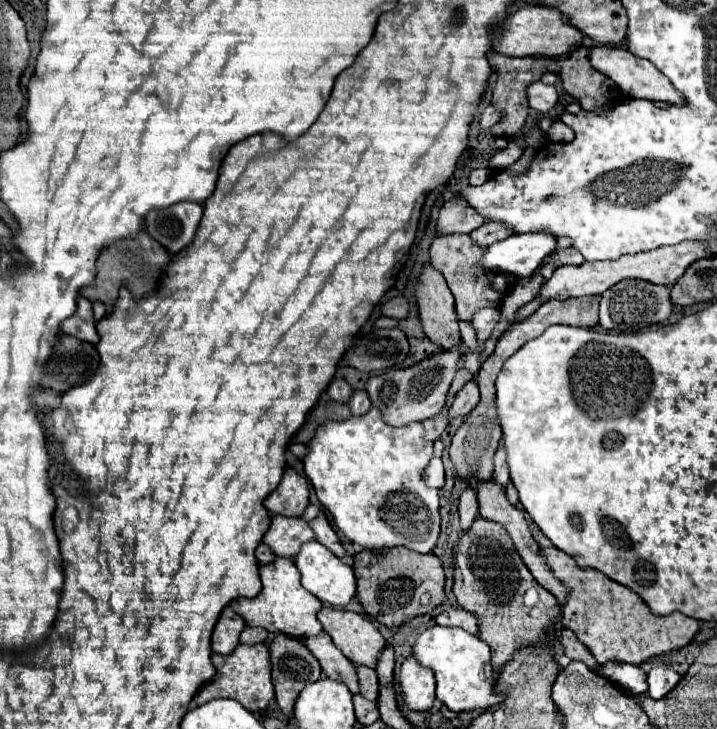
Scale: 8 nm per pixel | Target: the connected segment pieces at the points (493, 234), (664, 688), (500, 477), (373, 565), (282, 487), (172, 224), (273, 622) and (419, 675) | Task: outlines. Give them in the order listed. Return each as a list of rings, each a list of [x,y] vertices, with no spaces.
[[[487,222],[479,230],[473,230],[471,238],[479,246],[491,246],[491,244],[495,244],[495,242],[499,242],[511,234],[513,234],[513,230],[509,226],[503,226],[501,222]]]
[[[651,668],[649,674],[647,674],[647,684],[649,684],[649,690],[647,694],[655,700],[663,698],[665,694],[669,694],[681,680],[681,674],[673,672],[673,670],[667,670],[667,668]]]
[[[499,446],[497,454],[495,454],[495,472],[493,472],[493,478],[495,478],[499,484],[503,484],[503,486],[507,486],[507,482],[509,482],[507,456],[505,456],[505,450],[503,450],[503,446]]]
[[[393,548],[387,554],[363,550],[353,556],[353,572],[357,578],[357,598],[365,614],[387,628],[399,628],[445,602],[445,572],[435,554],[419,554],[405,548]]]
[[[287,468],[277,490],[265,500],[265,508],[273,516],[301,516],[309,504],[309,484],[293,468]]]
[[[177,202],[163,210],[151,210],[145,218],[145,230],[161,242],[169,254],[183,250],[195,236],[203,206],[197,202]]]
[[[277,558],[271,564],[259,568],[263,590],[255,598],[237,598],[229,606],[245,620],[247,626],[261,626],[273,634],[287,634],[293,638],[309,638],[323,632],[317,612],[323,602],[307,592],[299,582],[299,570],[291,558]]]
[[[409,656],[399,674],[403,686],[403,700],[411,710],[427,710],[435,700],[435,674],[427,666],[419,666],[413,656]]]

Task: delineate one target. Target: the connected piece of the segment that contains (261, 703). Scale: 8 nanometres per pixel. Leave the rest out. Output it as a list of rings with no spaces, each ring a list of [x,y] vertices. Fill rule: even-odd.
[[[239,644],[233,654],[229,654],[229,656],[213,654],[211,660],[213,660],[213,666],[217,668],[217,674],[209,684],[205,684],[199,690],[199,694],[193,698],[193,706],[207,704],[207,702],[211,702],[215,698],[237,700],[249,712],[257,712],[257,710],[263,710],[263,708],[269,706],[269,702],[273,700],[275,694],[273,694],[273,684],[271,684],[269,648],[265,644],[255,644],[255,646]]]

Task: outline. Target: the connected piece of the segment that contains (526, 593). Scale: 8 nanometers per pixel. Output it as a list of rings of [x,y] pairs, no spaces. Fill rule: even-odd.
[[[475,518],[469,530],[465,530],[459,540],[455,542],[455,584],[453,594],[461,608],[473,612],[479,618],[479,638],[485,640],[491,646],[491,664],[495,672],[505,666],[511,660],[511,654],[523,646],[531,646],[545,638],[551,626],[561,626],[559,616],[559,604],[551,592],[547,592],[527,570],[525,562],[521,560],[519,552],[515,550],[511,538],[507,538],[507,532],[503,532],[503,526],[495,522],[487,522],[485,518]]]

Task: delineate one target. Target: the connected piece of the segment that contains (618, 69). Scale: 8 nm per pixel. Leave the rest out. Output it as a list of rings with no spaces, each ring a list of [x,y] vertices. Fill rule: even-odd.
[[[599,46],[599,48],[593,48],[591,50],[591,64],[595,70],[603,72],[605,76],[609,76],[627,96],[633,96],[633,98],[647,98],[647,100],[653,100],[653,102],[667,102],[667,104],[679,104],[683,106],[685,104],[685,98],[683,94],[679,94],[675,90],[675,86],[671,86],[669,78],[659,74],[659,70],[643,60],[643,58],[637,58],[635,54],[631,54],[629,50],[623,50],[623,48],[609,48],[609,46]]]

